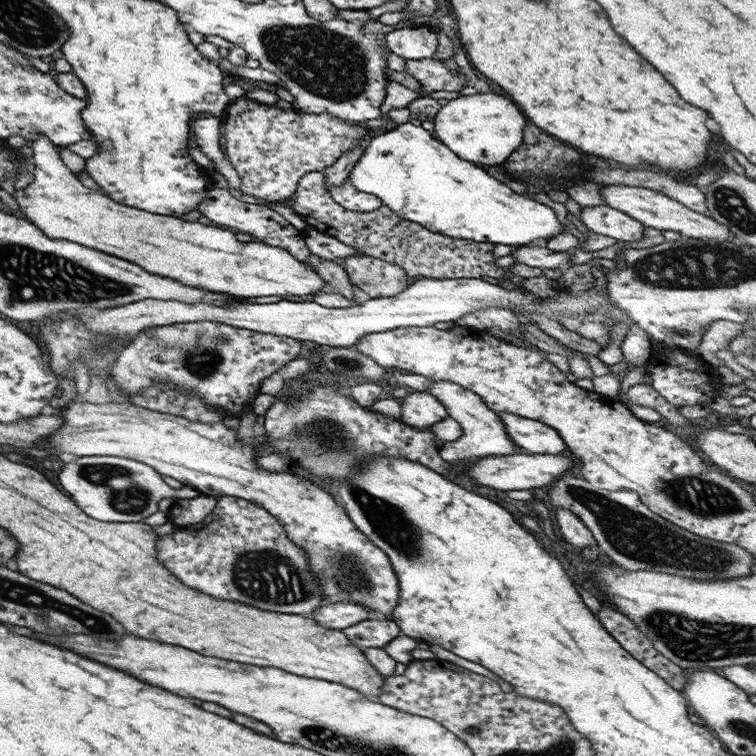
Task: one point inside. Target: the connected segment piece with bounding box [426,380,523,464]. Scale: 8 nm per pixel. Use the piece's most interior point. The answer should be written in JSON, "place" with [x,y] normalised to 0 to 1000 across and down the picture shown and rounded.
{"place":[639,574]}

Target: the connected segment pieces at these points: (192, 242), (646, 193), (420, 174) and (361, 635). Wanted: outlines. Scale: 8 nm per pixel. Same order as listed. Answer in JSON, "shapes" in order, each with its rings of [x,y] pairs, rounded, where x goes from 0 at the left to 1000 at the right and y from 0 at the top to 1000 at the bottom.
{"shapes":[[[[54,177],[46,185],[41,185],[38,194],[44,200],[44,237],[32,250],[20,251],[17,262],[25,270],[25,280],[30,283],[30,288],[49,299],[62,315],[102,320],[107,325],[118,325],[123,331],[155,341],[165,341],[168,347],[176,347],[200,362],[231,369],[247,378],[279,386],[296,386],[321,394],[380,392],[388,396],[411,392],[422,385],[443,386],[406,348],[396,347],[385,335],[366,325],[344,319],[316,320],[310,306],[303,302],[245,294],[237,288],[198,283],[147,267],[146,262],[131,257],[126,249],[108,245],[102,238],[102,230],[91,226],[78,210],[75,194]]],[[[821,243],[798,245],[792,250],[799,271],[832,284],[832,288],[847,294],[852,300],[864,300],[866,304],[896,307],[901,313],[918,316],[938,316],[940,319],[959,320],[972,317],[967,307],[955,296],[946,294],[937,284],[917,280],[874,254],[844,246],[827,246]]],[[[541,160],[528,164],[501,179],[492,181],[478,208],[467,217],[458,238],[483,257],[493,257],[504,265],[525,287],[549,294],[567,307],[586,310],[594,315],[612,315],[628,320],[651,324],[697,325],[708,317],[726,317],[747,306],[745,296],[737,292],[734,280],[718,270],[713,270],[697,258],[681,255],[673,246],[657,239],[644,230],[643,221],[626,217],[615,210],[604,209],[599,200],[567,179],[556,164],[546,165]]],[[[488,817],[452,832],[464,852],[481,857],[507,857],[529,839],[528,829],[517,820]]]]}

